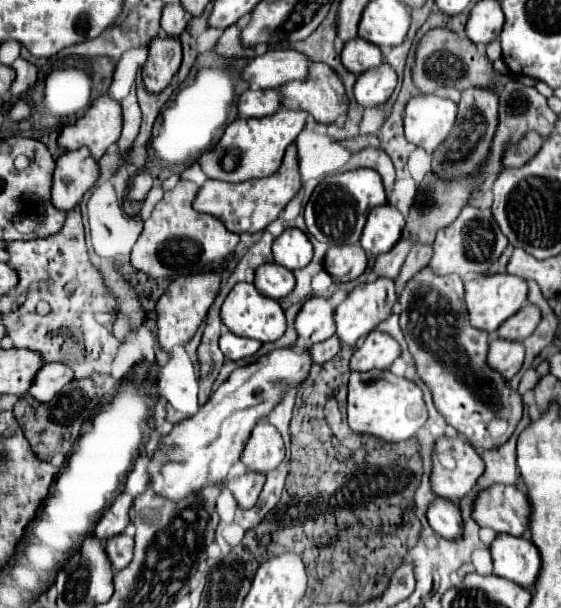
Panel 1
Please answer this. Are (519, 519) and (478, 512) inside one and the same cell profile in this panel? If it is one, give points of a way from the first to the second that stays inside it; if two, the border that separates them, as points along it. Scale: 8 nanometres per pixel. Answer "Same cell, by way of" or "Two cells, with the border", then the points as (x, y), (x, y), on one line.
Same cell, by way of (518, 520), (502, 511)

